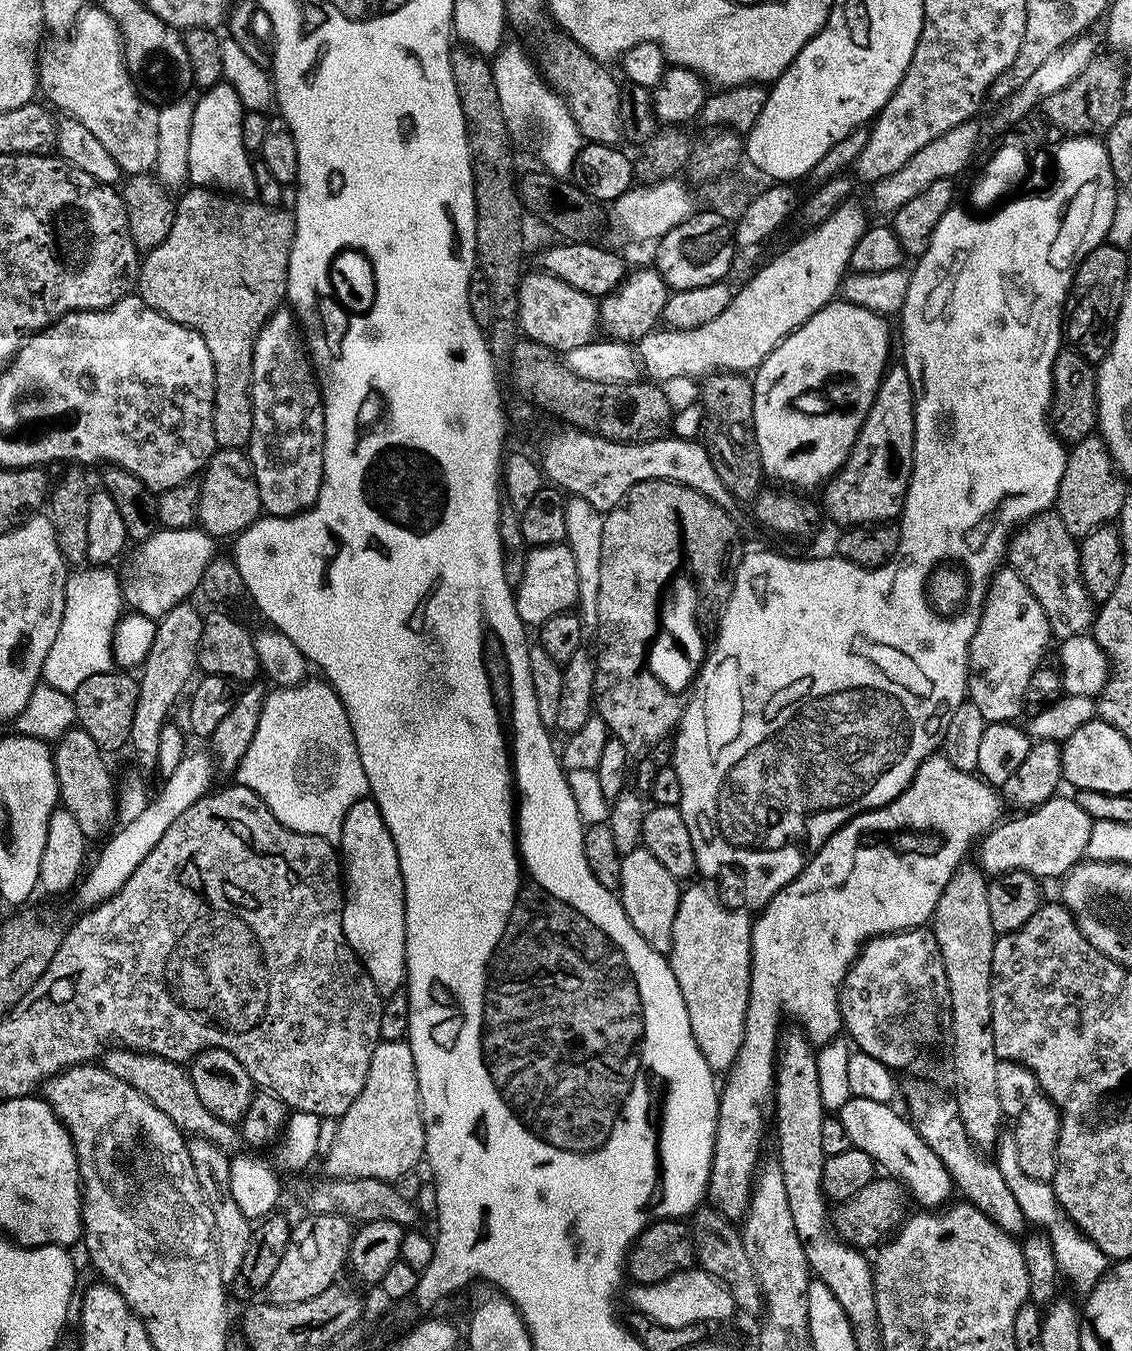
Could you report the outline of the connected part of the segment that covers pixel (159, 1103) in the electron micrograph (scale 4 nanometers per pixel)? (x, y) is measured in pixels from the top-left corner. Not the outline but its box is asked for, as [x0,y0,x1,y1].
[102,1048,242,1154]

